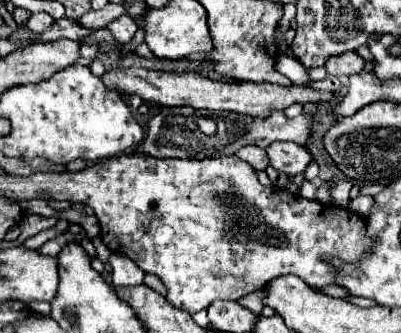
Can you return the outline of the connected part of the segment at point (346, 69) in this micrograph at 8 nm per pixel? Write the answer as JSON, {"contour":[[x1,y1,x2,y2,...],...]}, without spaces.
{"contour":[[344,53,344,55,332,57,332,59,326,63,326,71,328,71,330,75,342,77,342,79,346,79,348,75,360,73,362,69,364,69,364,59,362,59,358,53]]}

